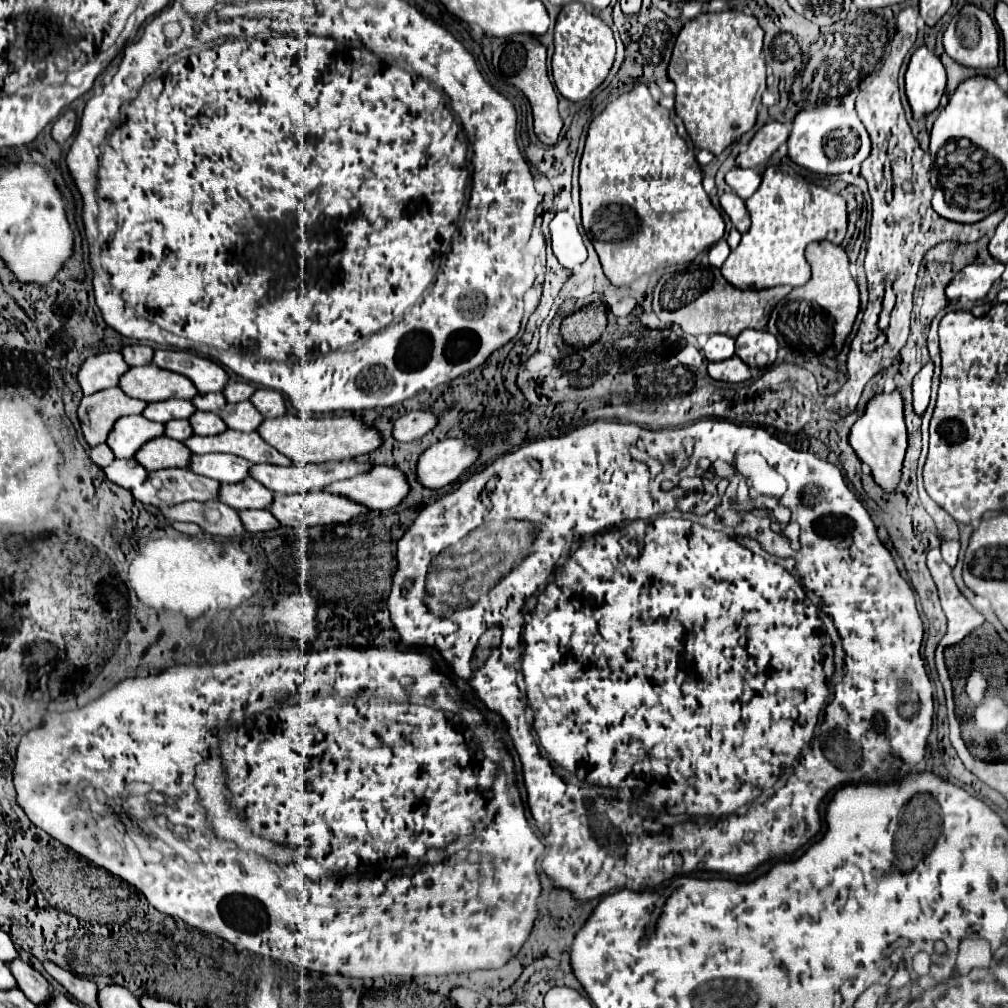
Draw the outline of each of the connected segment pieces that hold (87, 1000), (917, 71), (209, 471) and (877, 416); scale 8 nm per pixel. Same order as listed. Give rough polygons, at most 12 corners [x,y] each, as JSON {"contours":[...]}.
{"contours":[[[53,961],[45,971],[85,1007],[97,1007],[97,985],[61,969]],[[925,45],[909,61],[907,97],[915,119],[937,109],[945,67]],[[193,455],[189,469],[219,483],[239,483],[253,463],[237,455]],[[899,391],[875,395],[849,445],[893,491],[907,449]]]}

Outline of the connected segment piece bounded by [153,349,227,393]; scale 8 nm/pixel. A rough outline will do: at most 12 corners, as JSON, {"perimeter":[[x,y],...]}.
{"perimeter":[[155,349],[153,363],[199,393],[227,385],[221,365],[189,351]]}

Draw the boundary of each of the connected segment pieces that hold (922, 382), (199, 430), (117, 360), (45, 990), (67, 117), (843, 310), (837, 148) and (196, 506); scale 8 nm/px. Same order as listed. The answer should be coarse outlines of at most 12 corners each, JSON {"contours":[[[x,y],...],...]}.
{"contours":[[[933,363],[913,379],[913,411],[921,417],[929,405]],[[195,411],[189,423],[195,435],[227,429],[217,413]],[[117,351],[91,355],[77,371],[83,395],[115,387],[129,365]],[[23,959],[7,963],[17,987],[35,1005],[53,993],[45,977]],[[69,109],[55,121],[53,139],[59,145],[73,135],[77,115]],[[843,247],[805,249],[813,277],[771,311],[779,361],[841,353],[859,313]],[[843,105],[799,111],[787,139],[799,167],[835,175],[867,159],[865,125]],[[187,501],[161,509],[217,537],[243,533],[239,513],[221,501]]]}

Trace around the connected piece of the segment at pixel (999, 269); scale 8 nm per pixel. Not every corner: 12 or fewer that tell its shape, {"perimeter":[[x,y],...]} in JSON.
{"perimeter":[[971,263],[951,279],[947,299],[985,299],[1003,263]]}

